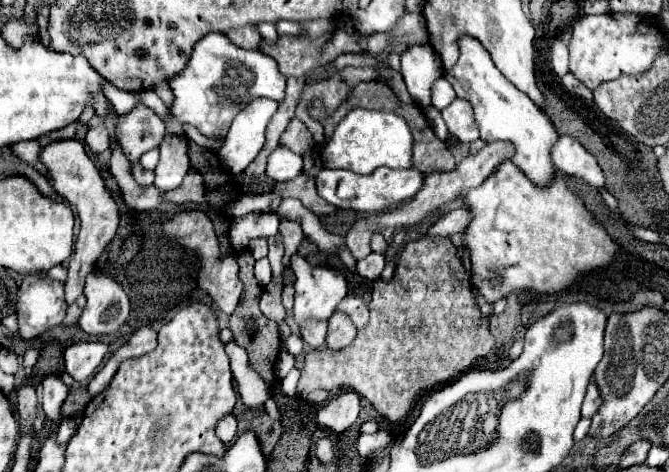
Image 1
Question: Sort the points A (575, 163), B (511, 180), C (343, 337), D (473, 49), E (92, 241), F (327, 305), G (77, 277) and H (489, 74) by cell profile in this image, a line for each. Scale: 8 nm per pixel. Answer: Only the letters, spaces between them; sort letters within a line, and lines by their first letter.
A
B
C
D H
E G
F

